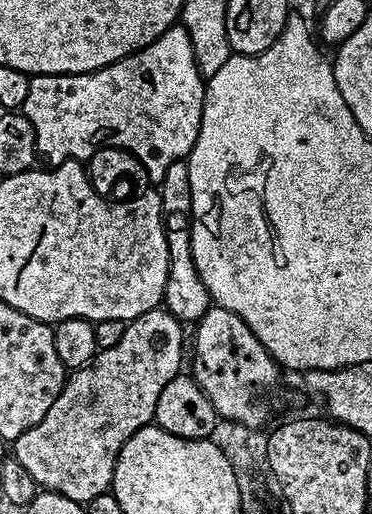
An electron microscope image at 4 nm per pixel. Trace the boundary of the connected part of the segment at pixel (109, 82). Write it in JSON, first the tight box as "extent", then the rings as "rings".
{"extent":[22,23,206,183],"rings":[[[177,23],[170,26],[165,33],[158,35],[154,43],[142,47],[138,52],[131,53],[129,57],[118,59],[104,69],[96,69],[92,73],[41,73],[30,80],[30,92],[26,95],[26,103],[22,112],[34,123],[36,136],[36,155],[45,166],[61,165],[63,161],[87,162],[88,158],[102,148],[120,148],[130,152],[139,159],[148,172],[148,180],[158,183],[166,175],[170,163],[183,161],[198,139],[198,127],[202,123],[202,107],[204,106],[204,86],[206,78],[198,71],[198,63],[194,59],[194,47],[190,45],[190,35],[183,25]]]}

